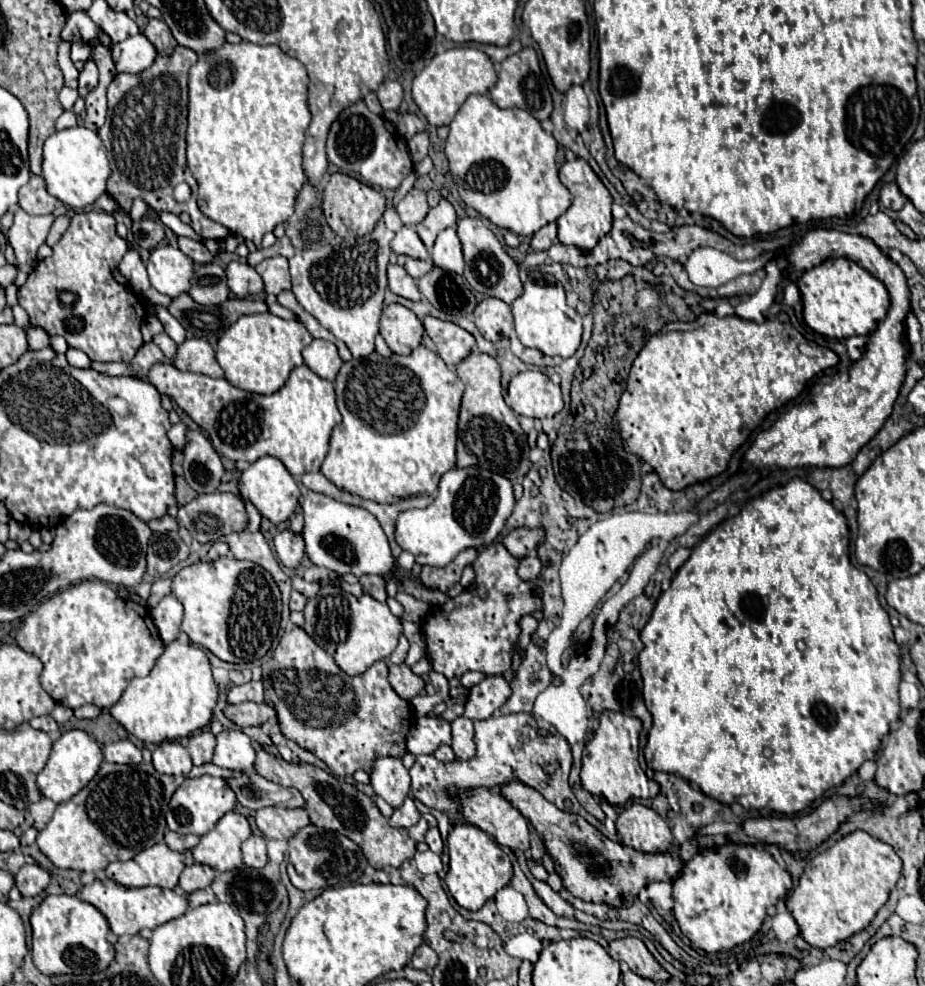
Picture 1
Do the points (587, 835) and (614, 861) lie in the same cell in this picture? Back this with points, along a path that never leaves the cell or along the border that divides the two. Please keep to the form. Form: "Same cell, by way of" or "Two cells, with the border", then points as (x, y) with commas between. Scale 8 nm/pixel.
Same cell, by way of (602, 850)

